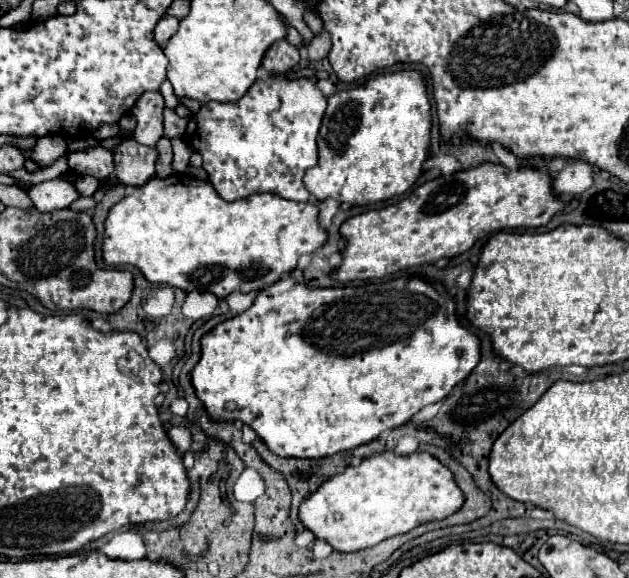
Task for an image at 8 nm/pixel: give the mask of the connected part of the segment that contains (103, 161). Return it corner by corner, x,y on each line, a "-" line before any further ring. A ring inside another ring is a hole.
93,146
81,152
71,152
68,155
68,164
80,175
93,176
100,181
106,180
113,173
113,160
111,152
101,146

